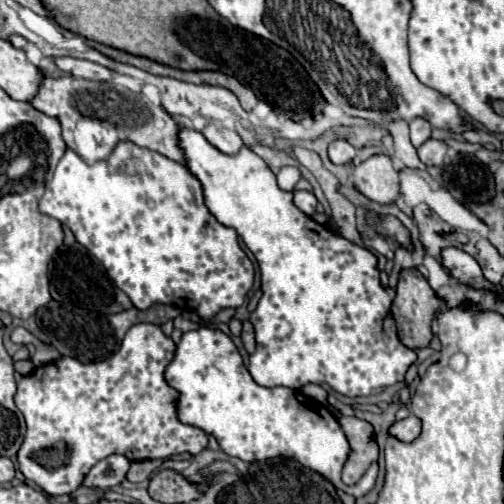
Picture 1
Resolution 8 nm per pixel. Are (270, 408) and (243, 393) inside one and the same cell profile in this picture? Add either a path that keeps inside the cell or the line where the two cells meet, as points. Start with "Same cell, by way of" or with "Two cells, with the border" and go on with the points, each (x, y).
Same cell, by way of (253, 406)

